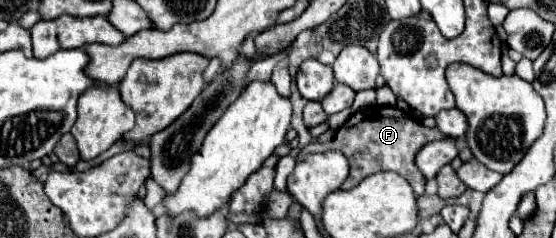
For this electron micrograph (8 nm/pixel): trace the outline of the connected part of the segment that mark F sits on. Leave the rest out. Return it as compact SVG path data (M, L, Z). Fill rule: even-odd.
M367 108L367 110L359 110L355 112L335 134L335 138L327 144L309 144L301 150L299 156L307 156L307 154L315 154L315 152L325 152L325 150L339 150L347 156L347 160L351 162L351 174L345 180L343 188L353 188L357 186L363 178L381 172L381 170L393 170L397 174L401 174L413 188L415 196L421 196L425 192L425 178L419 170L415 170L415 154L429 142L433 140L441 140L443 134L437 128L425 128L423 124L419 124L417 120L413 120L411 116L407 116L405 112L401 112L399 108Z

